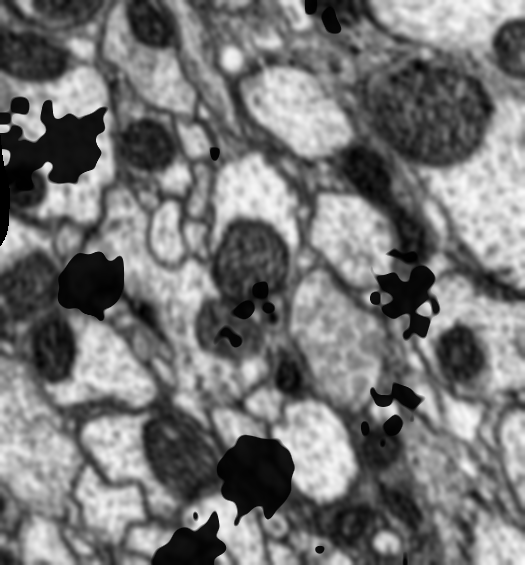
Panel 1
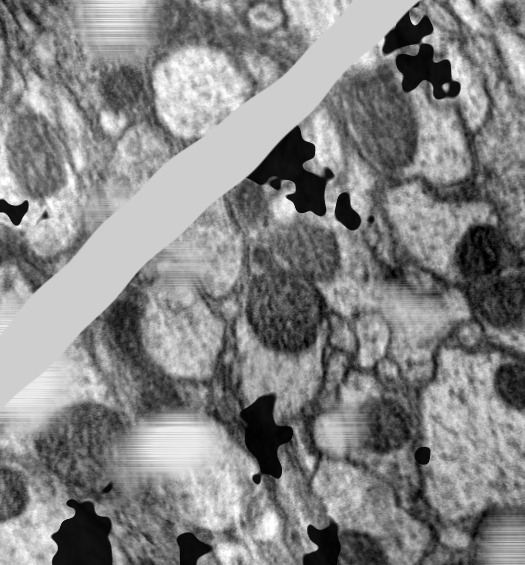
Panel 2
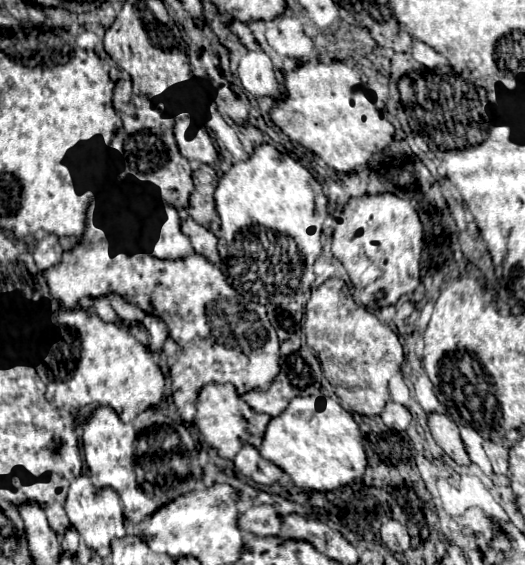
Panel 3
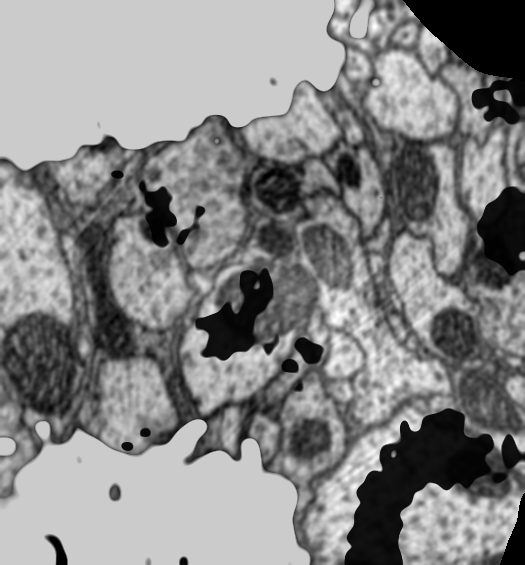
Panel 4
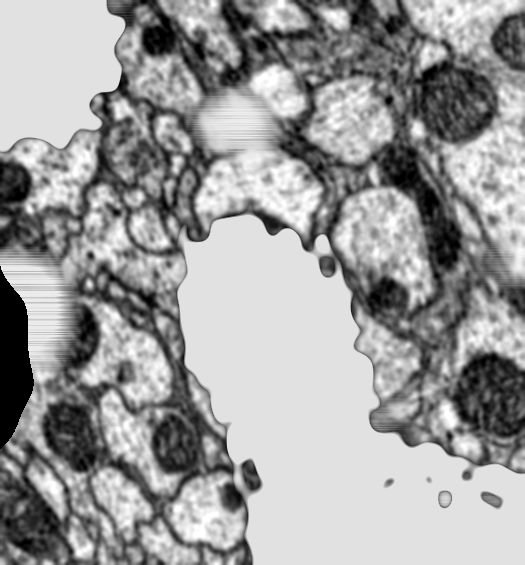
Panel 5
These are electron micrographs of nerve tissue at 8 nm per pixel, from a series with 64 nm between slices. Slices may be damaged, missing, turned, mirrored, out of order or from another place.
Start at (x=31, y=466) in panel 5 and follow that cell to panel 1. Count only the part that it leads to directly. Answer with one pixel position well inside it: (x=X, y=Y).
(x=40, y=538)

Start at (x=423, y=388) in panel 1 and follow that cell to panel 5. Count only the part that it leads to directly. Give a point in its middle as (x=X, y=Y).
(x=469, y=451)

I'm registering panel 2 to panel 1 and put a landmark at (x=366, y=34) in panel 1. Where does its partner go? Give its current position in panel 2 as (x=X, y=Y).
(x=136, y=547)

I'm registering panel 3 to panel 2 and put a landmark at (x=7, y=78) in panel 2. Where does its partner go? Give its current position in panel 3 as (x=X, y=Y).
(x=504, y=457)

